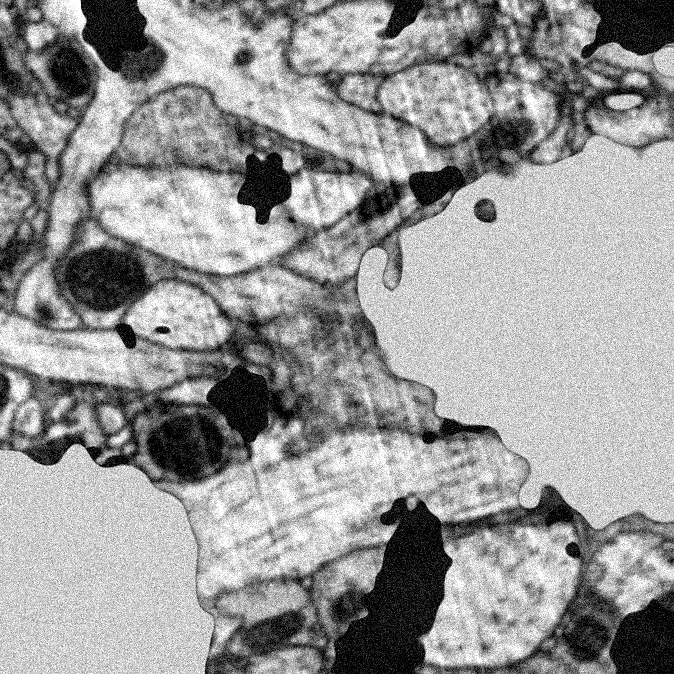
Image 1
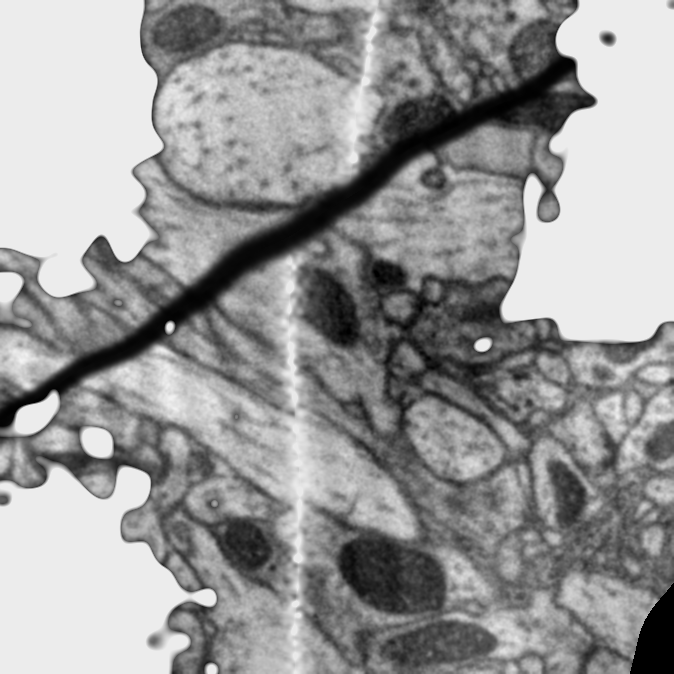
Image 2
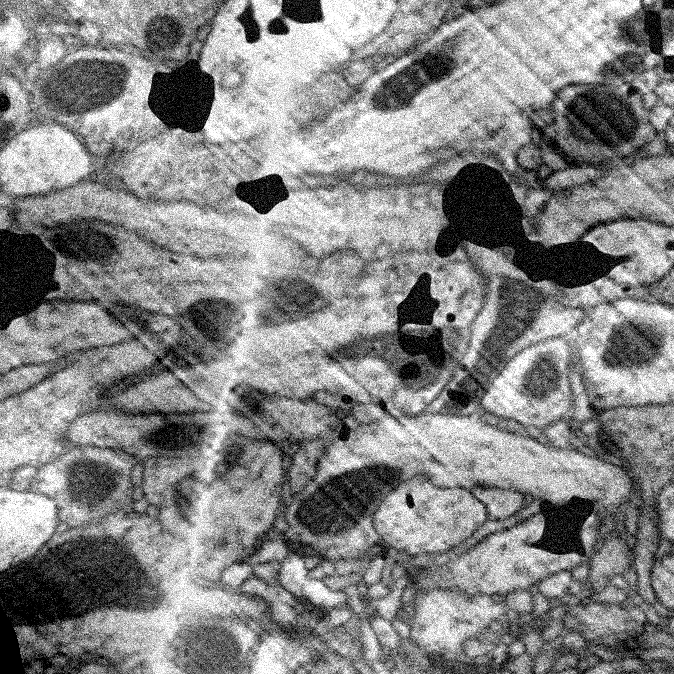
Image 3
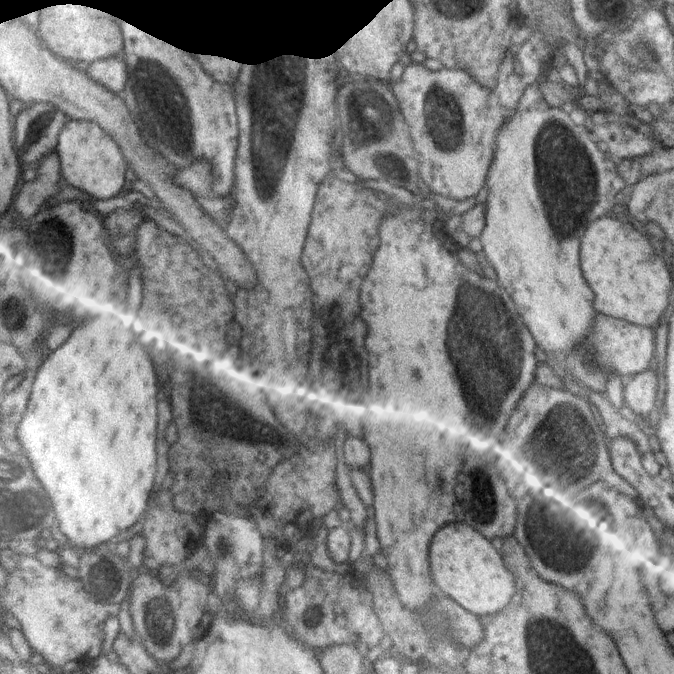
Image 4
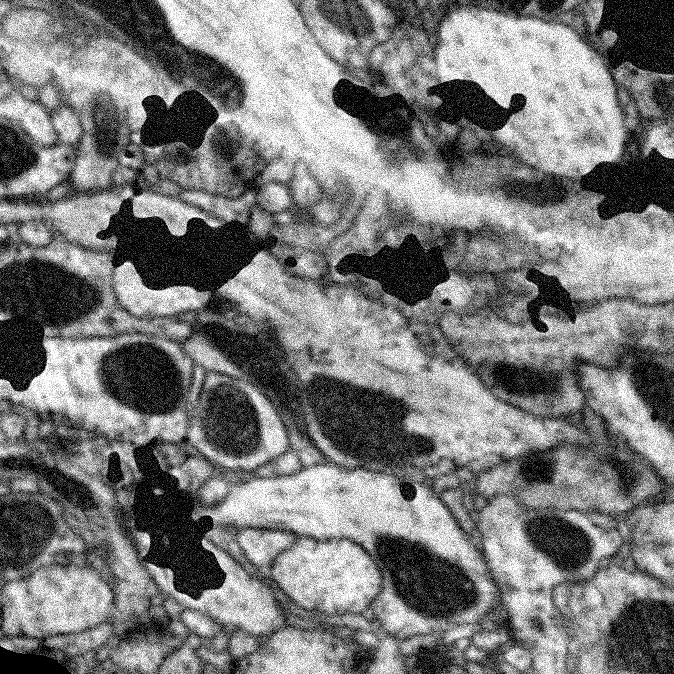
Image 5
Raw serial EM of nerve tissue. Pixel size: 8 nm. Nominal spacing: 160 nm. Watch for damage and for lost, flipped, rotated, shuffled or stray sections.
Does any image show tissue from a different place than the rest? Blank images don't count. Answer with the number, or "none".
none

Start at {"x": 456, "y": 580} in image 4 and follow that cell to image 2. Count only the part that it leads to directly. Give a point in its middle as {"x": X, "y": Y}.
{"x": 457, "y": 446}

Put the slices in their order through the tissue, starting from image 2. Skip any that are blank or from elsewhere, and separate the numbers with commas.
2, 1, 3, 5, 4

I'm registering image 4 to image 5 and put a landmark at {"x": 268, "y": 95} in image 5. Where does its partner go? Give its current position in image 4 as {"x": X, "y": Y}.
{"x": 269, "y": 621}

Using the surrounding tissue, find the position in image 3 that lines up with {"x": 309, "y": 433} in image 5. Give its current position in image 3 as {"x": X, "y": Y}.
{"x": 466, "y": 377}

